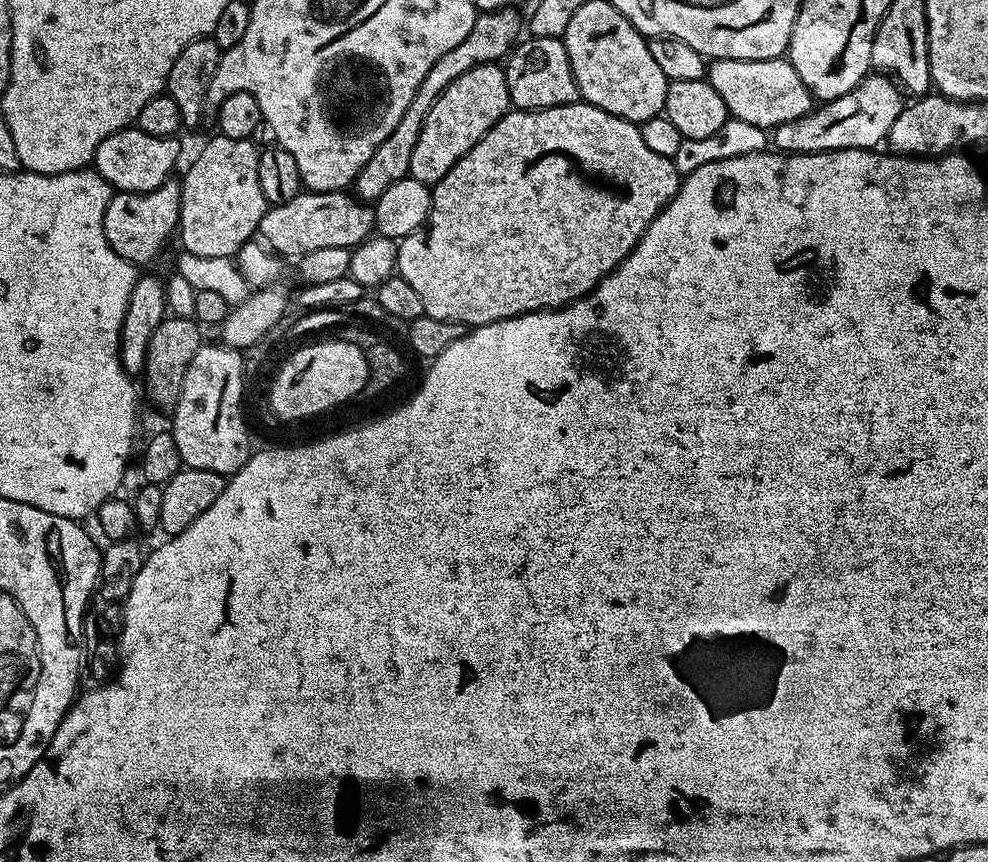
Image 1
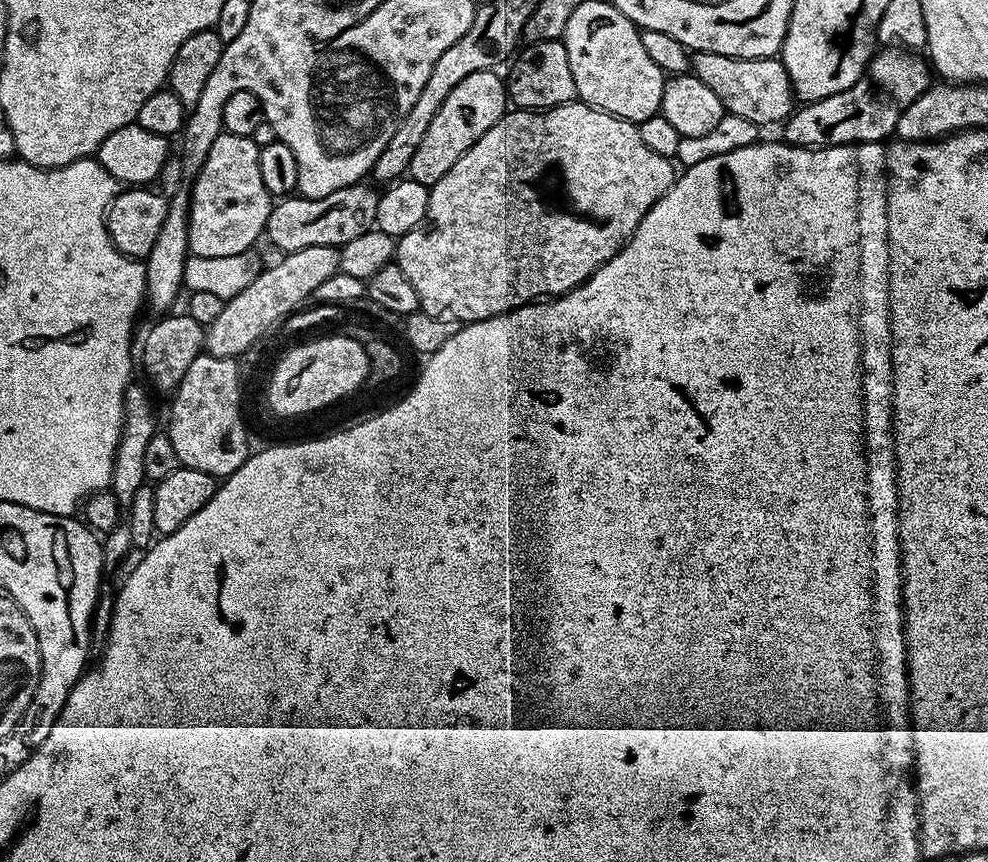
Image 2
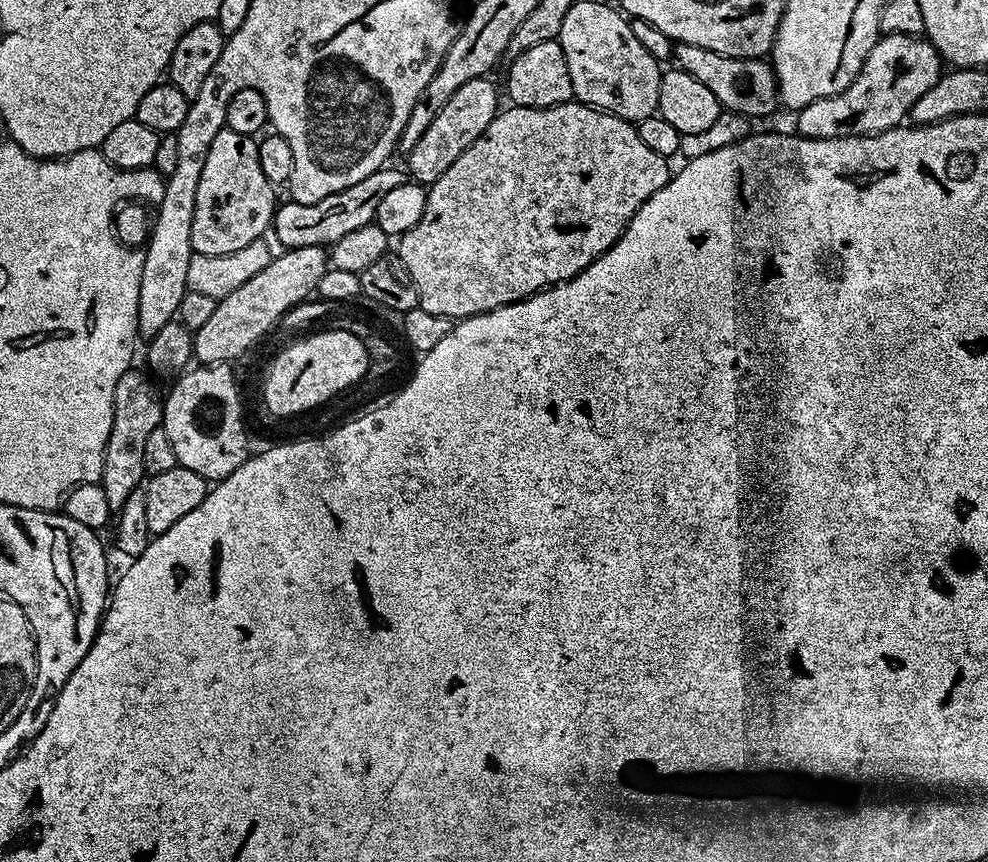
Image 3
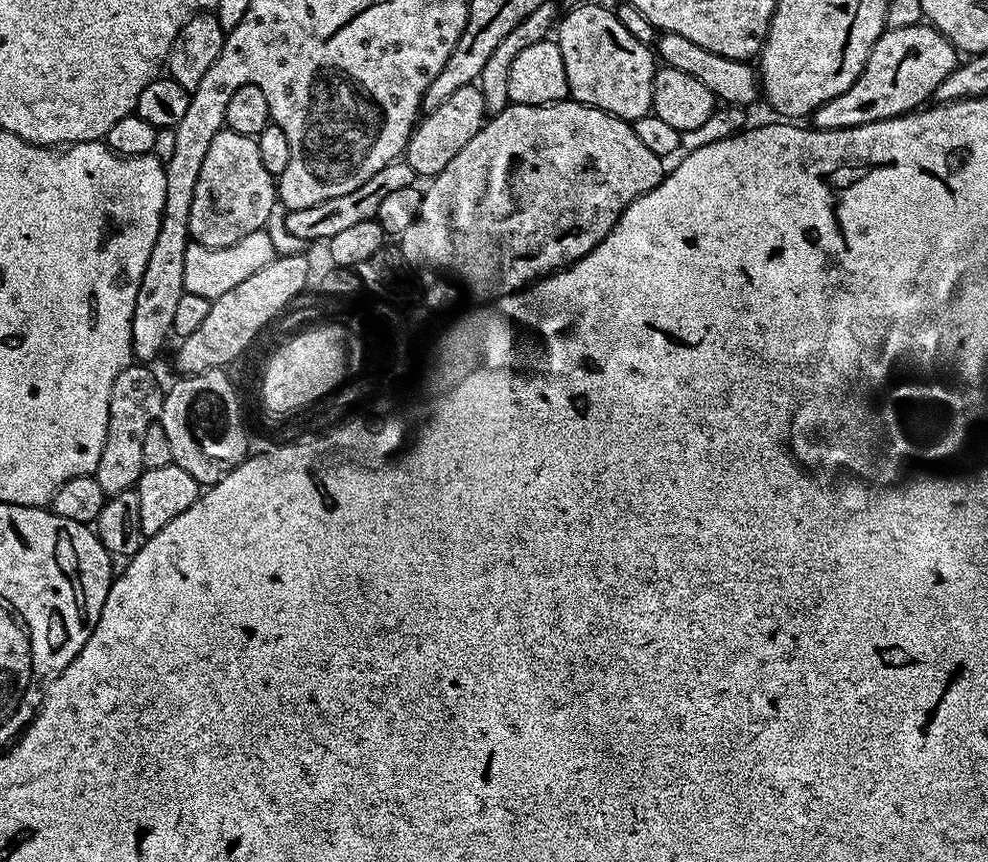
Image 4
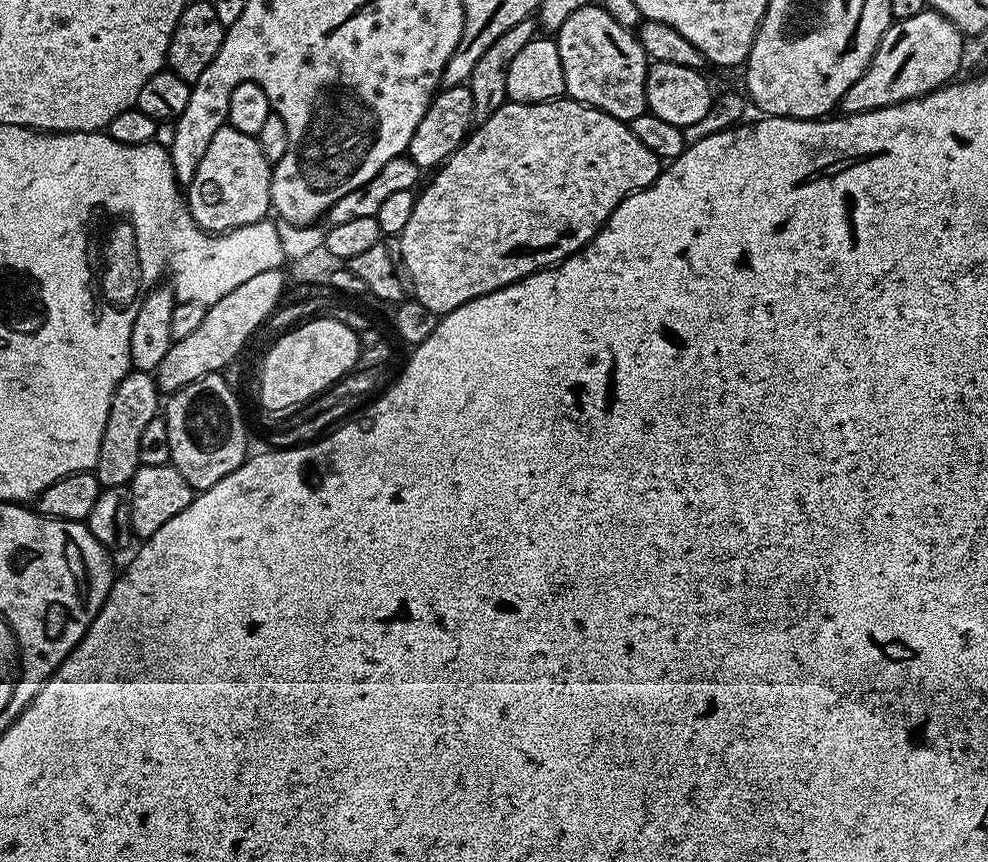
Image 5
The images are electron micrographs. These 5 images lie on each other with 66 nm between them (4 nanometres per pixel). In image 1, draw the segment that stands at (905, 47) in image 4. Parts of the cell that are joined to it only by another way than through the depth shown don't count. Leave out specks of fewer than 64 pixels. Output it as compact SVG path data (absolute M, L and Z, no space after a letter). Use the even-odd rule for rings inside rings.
M869 74L854 90L833 100L823 101L811 112L794 118L794 122L782 122L771 129L770 144L775 151L794 154L837 152L855 148L879 149L887 141L890 126L902 114L906 103L905 93L899 84L887 74Z

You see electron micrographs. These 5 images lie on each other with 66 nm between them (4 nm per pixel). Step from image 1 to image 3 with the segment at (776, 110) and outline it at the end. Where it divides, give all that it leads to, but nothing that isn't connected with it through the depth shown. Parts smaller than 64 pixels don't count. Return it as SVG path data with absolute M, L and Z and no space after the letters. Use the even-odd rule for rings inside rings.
M677 43L674 48L674 60L679 68L690 78L698 78L718 98L721 109L737 112L749 118L768 116L778 108L776 94L776 75L772 73L771 63L767 59L734 58L726 54L714 54L702 46Z

